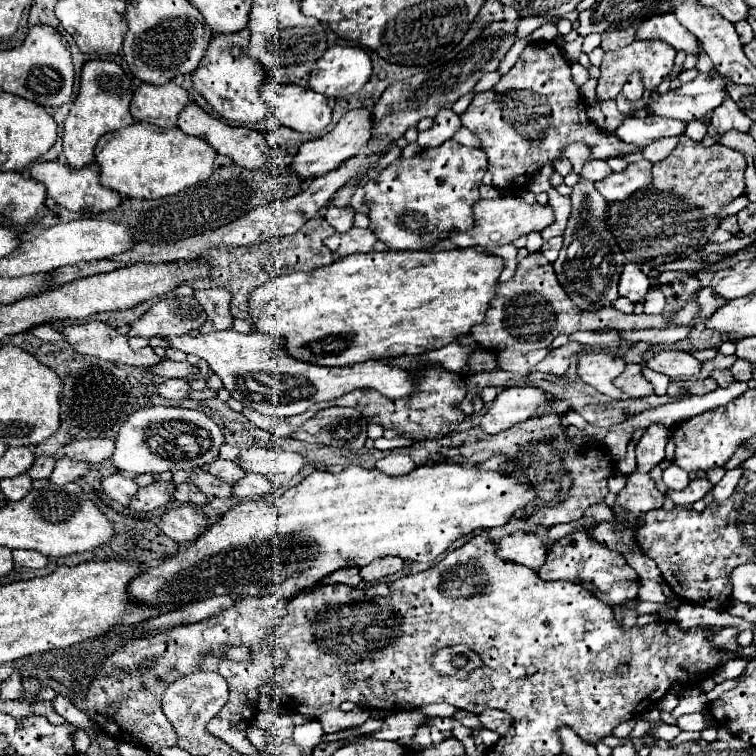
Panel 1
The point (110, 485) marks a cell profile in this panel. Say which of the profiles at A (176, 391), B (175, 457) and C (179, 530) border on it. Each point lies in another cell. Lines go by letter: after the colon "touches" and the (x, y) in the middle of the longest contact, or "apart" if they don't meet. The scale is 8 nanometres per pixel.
A: apart
B: touches (127, 474)
C: apart

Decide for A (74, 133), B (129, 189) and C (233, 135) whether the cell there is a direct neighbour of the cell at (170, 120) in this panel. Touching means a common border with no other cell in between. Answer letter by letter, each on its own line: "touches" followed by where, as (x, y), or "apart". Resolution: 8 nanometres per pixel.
A: touches (129, 107)
B: touches (155, 125)
C: touches (180, 112)

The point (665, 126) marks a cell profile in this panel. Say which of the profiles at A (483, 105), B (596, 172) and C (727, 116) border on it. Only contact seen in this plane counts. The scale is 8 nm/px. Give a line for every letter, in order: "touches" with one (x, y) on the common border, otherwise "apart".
A: touches (627, 141)
B: apart
C: apart

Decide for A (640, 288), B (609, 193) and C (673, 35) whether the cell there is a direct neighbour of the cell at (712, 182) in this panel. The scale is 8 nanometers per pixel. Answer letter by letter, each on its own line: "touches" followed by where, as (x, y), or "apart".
A: touches (634, 261)
B: touches (630, 196)
C: apart

